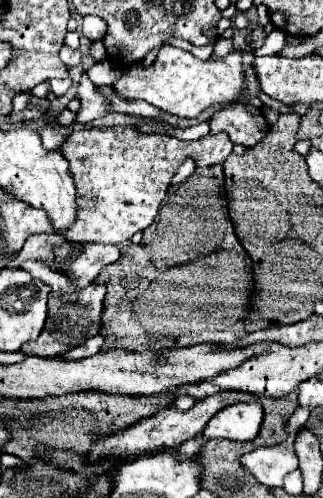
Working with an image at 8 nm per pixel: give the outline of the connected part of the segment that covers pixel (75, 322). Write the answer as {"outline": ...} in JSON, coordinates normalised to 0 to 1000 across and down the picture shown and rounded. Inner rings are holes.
{"outline":[[[90,524],[71,528],[65,540],[90,544],[102,556],[127,560],[139,572],[158,576],[152,588],[152,633],[146,633],[146,649],[139,661],[127,665],[127,673],[108,685],[77,689],[77,697],[65,697],[77,705],[77,713],[115,713],[115,717],[176,717],[251,689],[263,689],[269,681],[294,677],[313,661],[313,616],[319,616],[319,600],[325,600],[325,572],[276,572],[263,580],[232,580],[232,572],[220,568],[214,556],[183,552],[176,544],[152,540],[139,528],[115,528],[115,524]]]}

